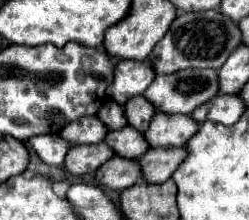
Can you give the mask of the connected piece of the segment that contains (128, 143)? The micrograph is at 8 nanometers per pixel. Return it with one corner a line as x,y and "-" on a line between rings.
132,127
108,131
104,143
114,151
114,155
124,159
138,159
144,151
148,151
148,143
144,143
142,133
132,131

